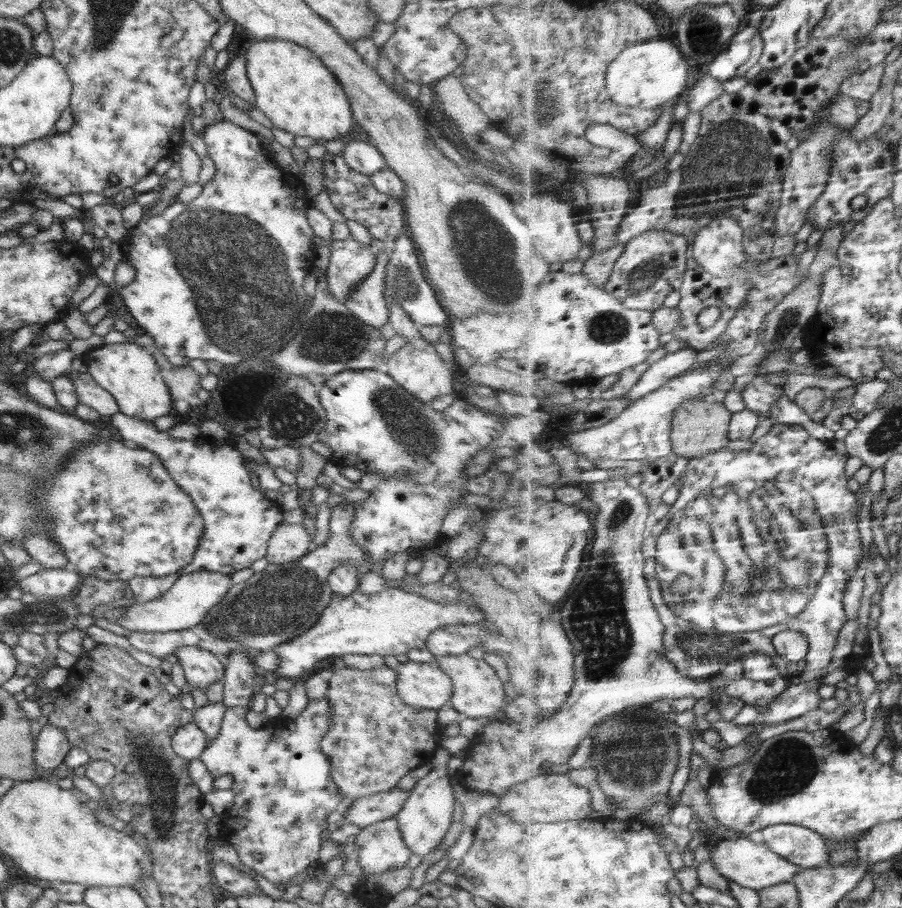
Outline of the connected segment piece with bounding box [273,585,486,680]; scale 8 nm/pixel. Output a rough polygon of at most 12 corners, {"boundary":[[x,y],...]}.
{"boundary":[[394,588],[333,593],[304,634],[275,646],[302,680],[345,654],[406,654],[446,624],[486,620]]}

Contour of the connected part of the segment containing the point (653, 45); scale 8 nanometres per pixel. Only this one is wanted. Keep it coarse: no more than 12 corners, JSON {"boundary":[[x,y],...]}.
{"boundary":[[668,38],[614,60],[608,98],[657,107],[686,92],[690,64]]}

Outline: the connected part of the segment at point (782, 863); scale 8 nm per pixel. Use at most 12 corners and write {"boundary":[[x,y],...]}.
{"boundary":[[749,837],[722,840],[712,859],[731,882],[758,891],[804,870]]}

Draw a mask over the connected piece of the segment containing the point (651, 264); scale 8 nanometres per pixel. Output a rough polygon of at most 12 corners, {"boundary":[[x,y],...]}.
{"boundary":[[651,230],[632,239],[607,290],[656,311],[681,290],[687,236]]}

